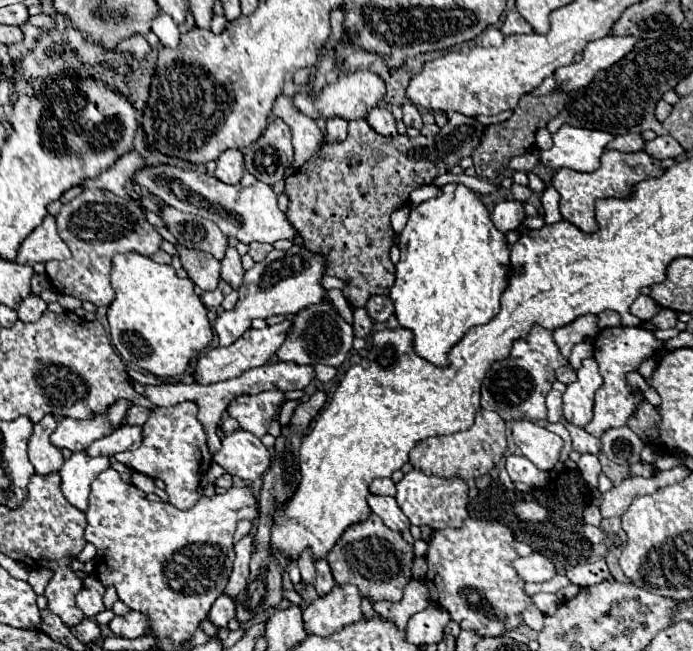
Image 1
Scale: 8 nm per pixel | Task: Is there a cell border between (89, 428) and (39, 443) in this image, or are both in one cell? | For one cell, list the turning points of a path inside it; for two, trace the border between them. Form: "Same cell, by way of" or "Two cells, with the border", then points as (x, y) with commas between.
Two cells, with the border (58, 419), (57, 427), (54, 429), (54, 432), (50, 435), (50, 443), (52, 443), (54, 447), (61, 449)

